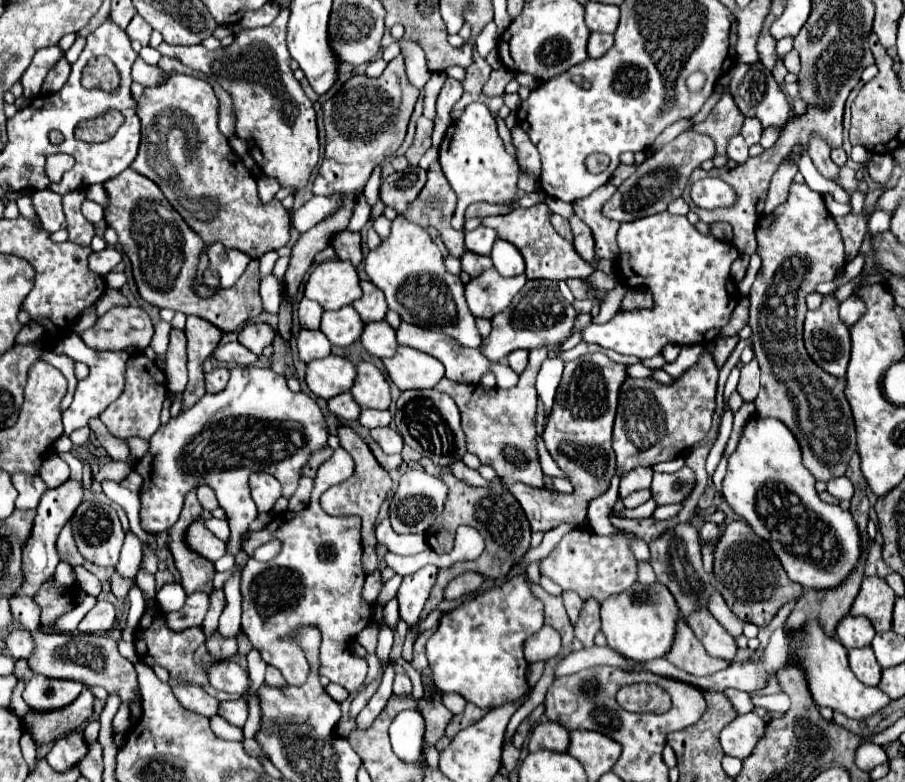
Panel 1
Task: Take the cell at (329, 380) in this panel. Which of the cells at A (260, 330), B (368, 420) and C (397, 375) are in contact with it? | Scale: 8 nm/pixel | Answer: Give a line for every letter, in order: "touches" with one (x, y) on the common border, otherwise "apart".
A: apart
B: apart
C: apart

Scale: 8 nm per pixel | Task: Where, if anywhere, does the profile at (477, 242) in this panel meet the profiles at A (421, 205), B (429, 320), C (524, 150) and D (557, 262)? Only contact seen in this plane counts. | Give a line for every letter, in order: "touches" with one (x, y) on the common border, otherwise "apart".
A: touches (463, 240)
B: apart
C: apart
D: touches (492, 228)

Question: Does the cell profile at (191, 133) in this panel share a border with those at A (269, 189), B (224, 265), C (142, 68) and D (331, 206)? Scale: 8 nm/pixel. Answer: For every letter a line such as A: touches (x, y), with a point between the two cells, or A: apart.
A: touches (259, 193)
B: touches (230, 248)
C: touches (157, 85)
D: touches (289, 217)

